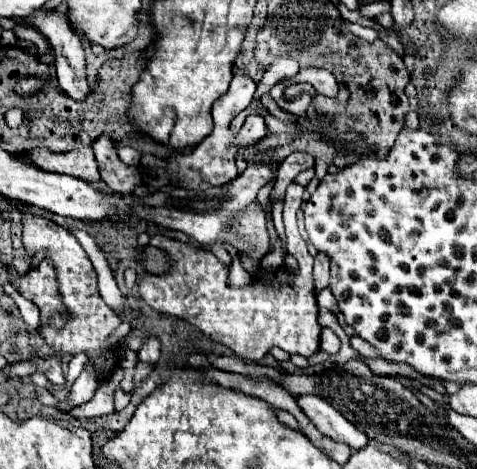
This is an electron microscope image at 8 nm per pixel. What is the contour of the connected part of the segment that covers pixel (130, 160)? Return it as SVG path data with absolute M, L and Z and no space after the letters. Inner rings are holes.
M118 145L116 147L118 156L122 162L131 166L138 166L140 164L141 153L128 146L128 145Z

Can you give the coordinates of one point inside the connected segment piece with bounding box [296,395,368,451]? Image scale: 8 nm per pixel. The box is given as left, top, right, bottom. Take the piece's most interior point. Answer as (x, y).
(327, 420)

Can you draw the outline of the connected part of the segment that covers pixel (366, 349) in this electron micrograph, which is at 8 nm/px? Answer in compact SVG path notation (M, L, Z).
M352 335L350 337L350 347L362 355L362 357L370 357L370 359L378 359L378 351L370 345L370 343L366 343L362 338Z

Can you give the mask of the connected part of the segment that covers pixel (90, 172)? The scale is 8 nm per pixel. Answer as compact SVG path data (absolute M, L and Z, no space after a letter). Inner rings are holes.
M80 147L68 153L52 153L48 149L36 149L30 153L30 161L40 165L42 169L52 171L68 171L68 175L84 179L88 183L100 181L98 165L92 153L92 147Z

